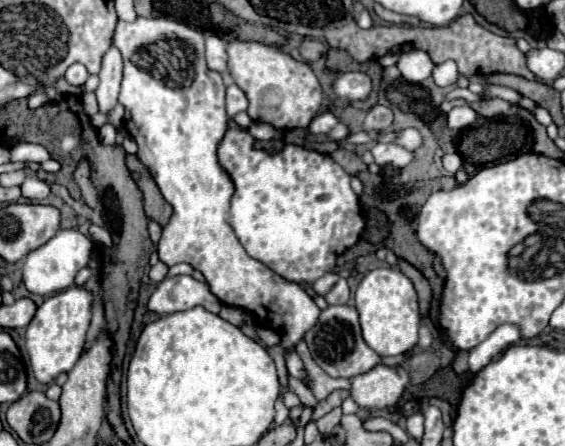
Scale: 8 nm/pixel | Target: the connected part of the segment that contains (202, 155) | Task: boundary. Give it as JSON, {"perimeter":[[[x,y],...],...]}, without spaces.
{"perimeter":[[[137,17],[137,21],[133,23],[117,23],[113,45],[123,55],[123,81],[119,93],[119,103],[125,105],[123,126],[138,145],[137,157],[153,175],[165,201],[173,207],[171,221],[165,225],[163,235],[157,243],[159,259],[167,267],[183,261],[189,263],[193,269],[203,273],[211,293],[223,305],[241,307],[249,311],[263,327],[269,327],[273,331],[277,329],[281,333],[281,343],[271,349],[271,357],[277,365],[281,387],[287,387],[289,371],[285,365],[285,357],[289,351],[295,351],[295,345],[317,323],[321,309],[315,305],[305,289],[281,279],[261,261],[251,259],[233,233],[233,227],[229,223],[229,201],[233,195],[233,185],[229,175],[221,169],[217,161],[217,145],[227,129],[225,85],[221,81],[221,75],[209,71],[205,65],[203,33],[167,17]]]}

